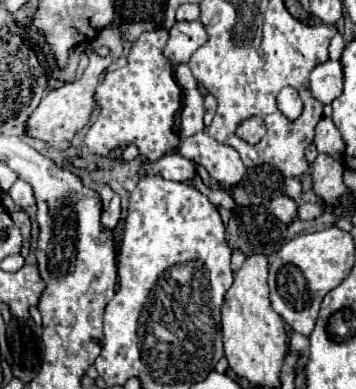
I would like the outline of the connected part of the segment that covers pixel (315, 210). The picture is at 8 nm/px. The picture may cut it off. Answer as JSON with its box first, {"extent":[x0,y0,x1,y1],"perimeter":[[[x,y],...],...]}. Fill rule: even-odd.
{"extent":[299,201,325,221],"perimeter":[[[317,201],[317,203],[303,203],[303,205],[299,207],[299,219],[311,221],[311,219],[319,217],[319,215],[323,213],[323,209],[325,209],[325,203],[323,203],[323,201]]]}

